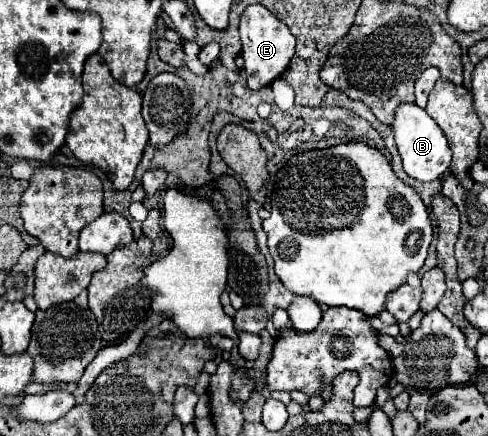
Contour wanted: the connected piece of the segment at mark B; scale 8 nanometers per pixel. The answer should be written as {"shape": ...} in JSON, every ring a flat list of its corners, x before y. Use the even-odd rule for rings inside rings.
{"shape":[[403,103,399,105,393,121,395,131,395,143,399,149,399,155,403,159,403,169,409,177,417,181,435,181,449,173,451,165,451,149,447,145,447,139,439,125,427,115,425,109,417,107,415,103]]}

